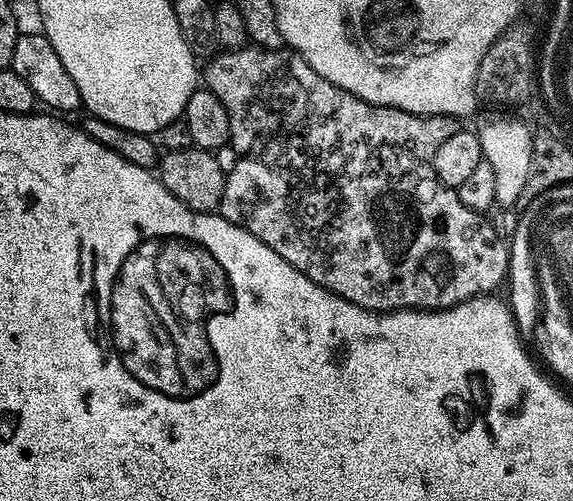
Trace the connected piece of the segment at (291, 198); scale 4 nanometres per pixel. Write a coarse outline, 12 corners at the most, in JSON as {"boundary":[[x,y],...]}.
{"boundary":[[214,55],[219,214],[370,312],[493,294],[455,116]]}

